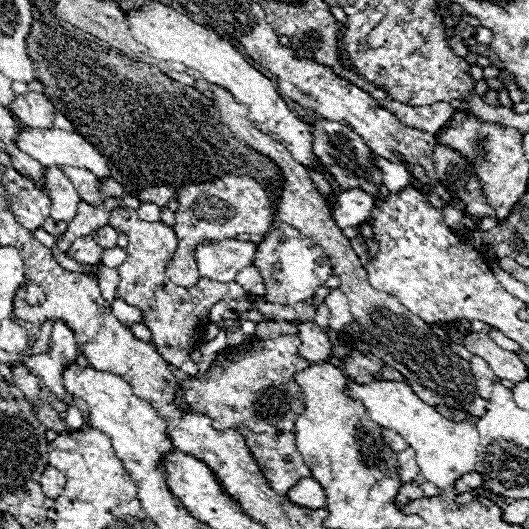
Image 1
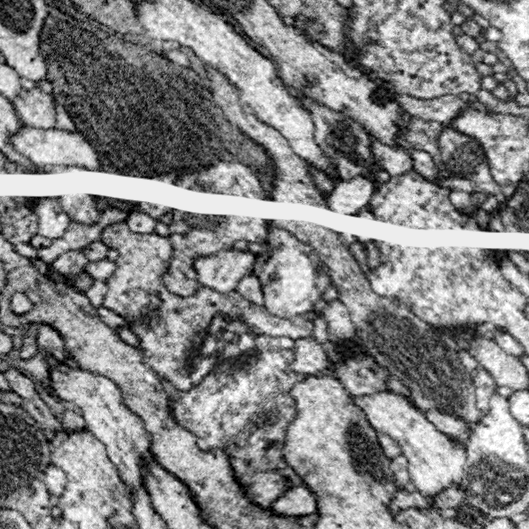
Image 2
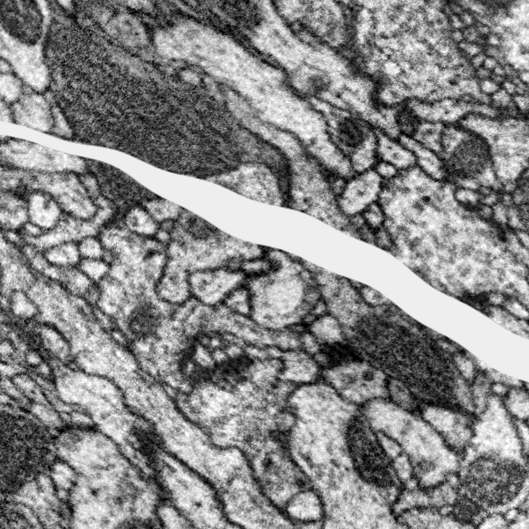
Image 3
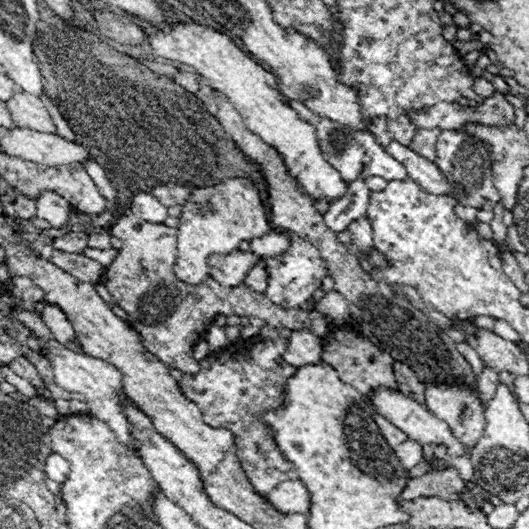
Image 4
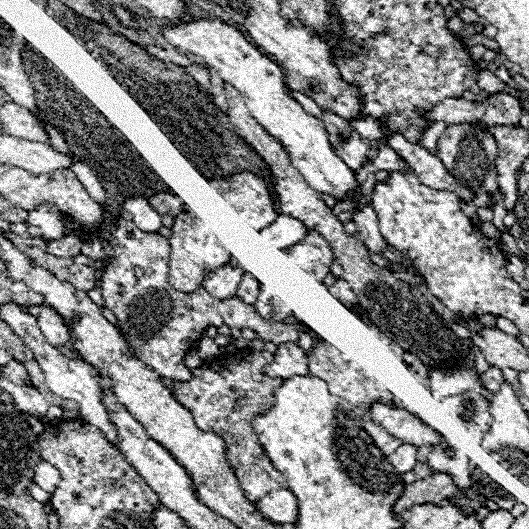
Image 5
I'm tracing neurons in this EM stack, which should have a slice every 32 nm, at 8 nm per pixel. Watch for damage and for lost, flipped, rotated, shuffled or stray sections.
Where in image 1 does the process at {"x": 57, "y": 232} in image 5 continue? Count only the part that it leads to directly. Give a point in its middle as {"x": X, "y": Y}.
{"x": 64, "y": 202}

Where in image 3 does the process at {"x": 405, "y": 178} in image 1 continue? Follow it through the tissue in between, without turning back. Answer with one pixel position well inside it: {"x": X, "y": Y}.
{"x": 388, "y": 151}

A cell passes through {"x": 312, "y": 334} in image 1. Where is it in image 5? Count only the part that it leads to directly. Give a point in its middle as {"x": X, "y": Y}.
{"x": 291, "y": 359}

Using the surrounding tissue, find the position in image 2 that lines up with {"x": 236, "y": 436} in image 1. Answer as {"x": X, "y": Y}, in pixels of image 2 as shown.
{"x": 221, "y": 455}

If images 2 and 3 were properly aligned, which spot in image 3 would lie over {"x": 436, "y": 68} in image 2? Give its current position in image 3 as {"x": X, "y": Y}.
{"x": 438, "y": 71}

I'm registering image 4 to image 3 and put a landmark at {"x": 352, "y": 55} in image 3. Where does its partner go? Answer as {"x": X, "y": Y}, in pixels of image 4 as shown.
{"x": 344, "y": 60}

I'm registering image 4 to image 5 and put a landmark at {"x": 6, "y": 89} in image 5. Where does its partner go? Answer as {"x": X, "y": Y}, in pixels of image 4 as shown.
{"x": 15, "y": 79}

